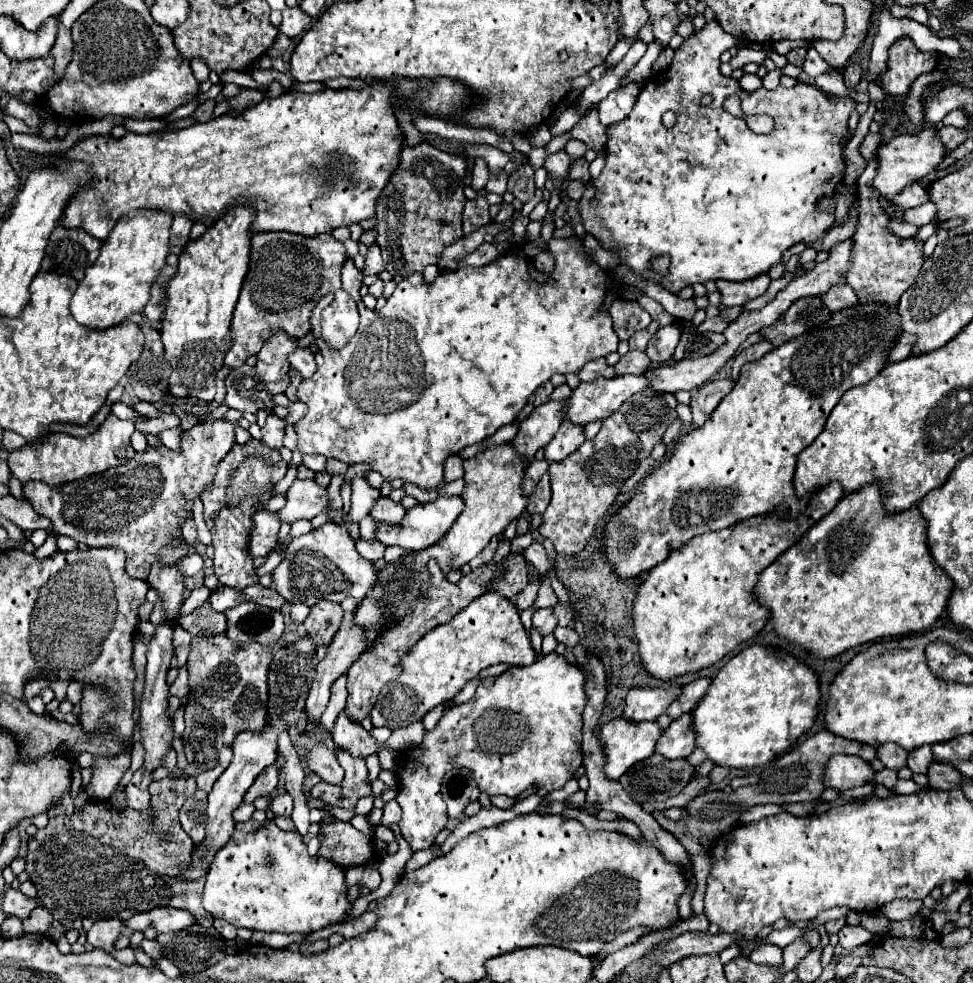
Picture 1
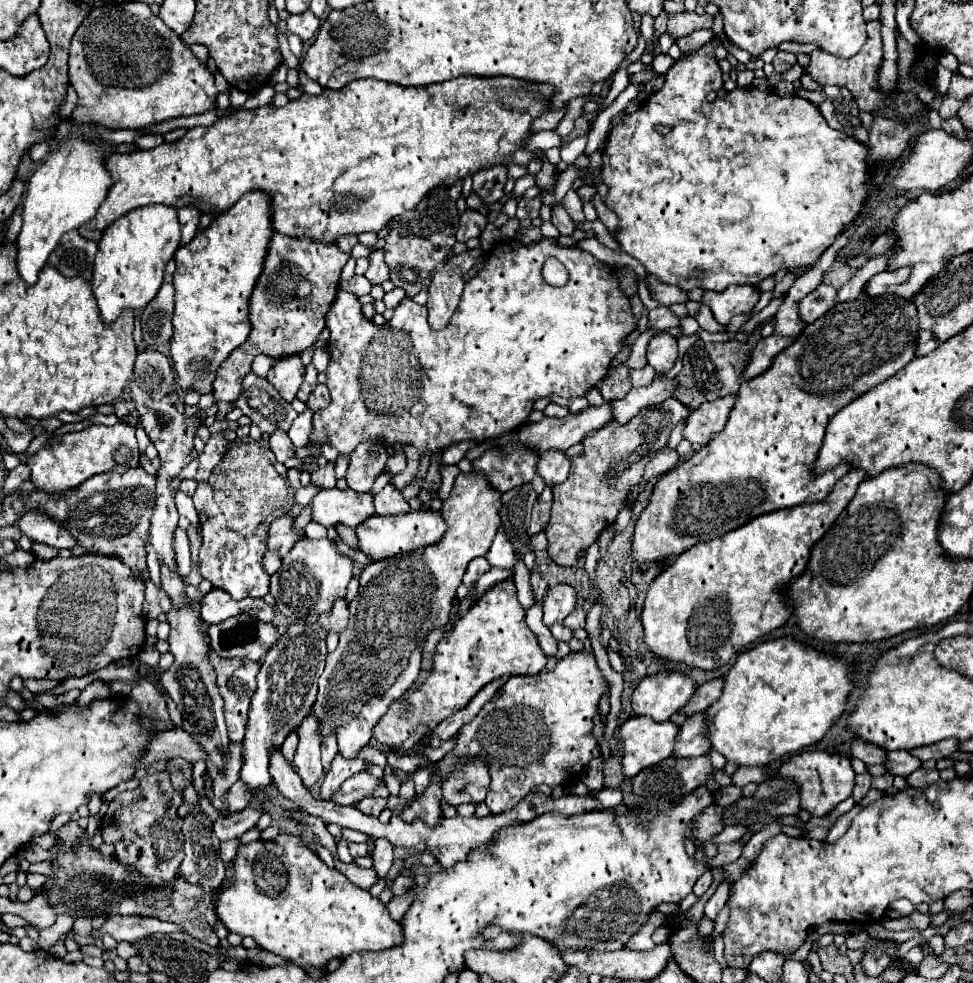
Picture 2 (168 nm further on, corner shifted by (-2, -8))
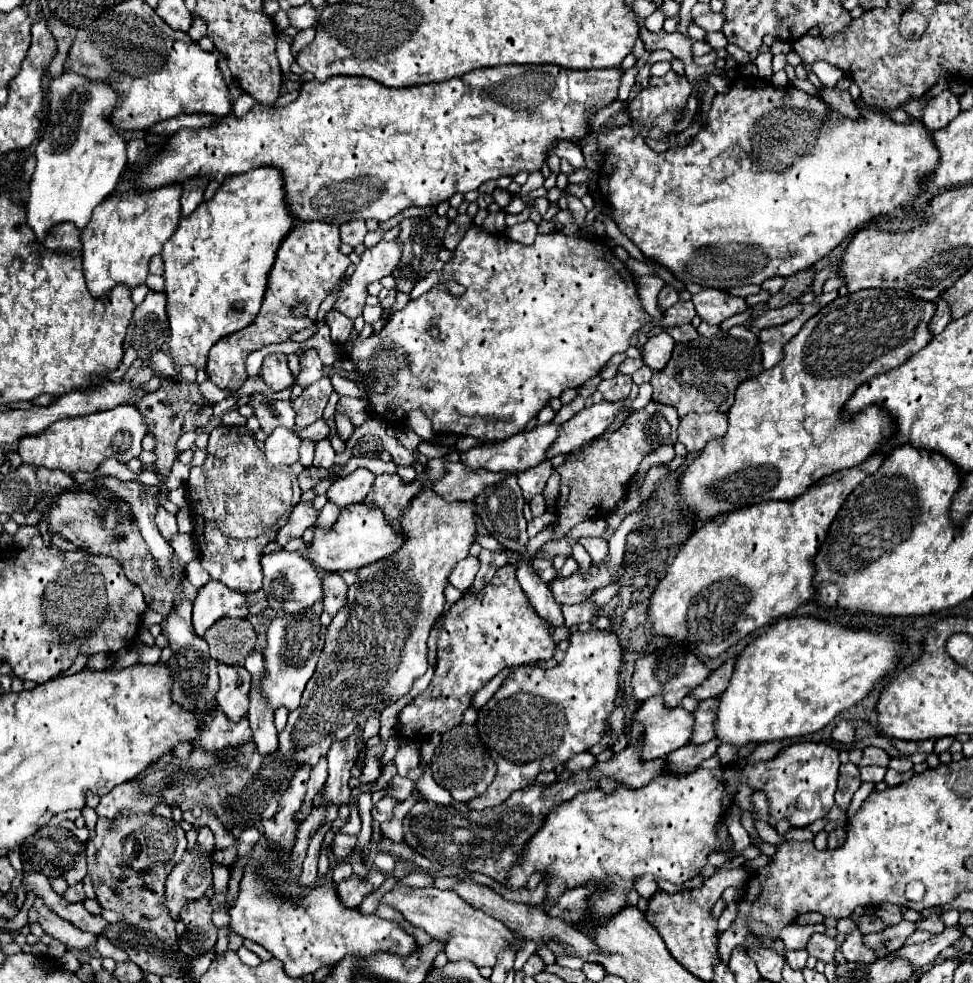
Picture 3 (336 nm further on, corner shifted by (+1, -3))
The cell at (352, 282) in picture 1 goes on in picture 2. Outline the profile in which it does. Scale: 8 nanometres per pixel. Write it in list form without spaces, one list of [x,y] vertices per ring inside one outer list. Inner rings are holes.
[[[542,238],[534,246],[524,246],[518,240],[502,240],[492,248],[484,268],[466,282],[460,304],[446,328],[432,330],[426,306],[416,304],[412,298],[404,298],[396,306],[390,328],[402,328],[402,332],[410,332],[410,340],[414,340],[414,352],[418,352],[418,364],[422,364],[422,400],[418,400],[410,412],[382,416],[382,412],[370,412],[370,408],[366,408],[366,400],[362,400],[362,384],[358,384],[358,372],[362,372],[362,344],[358,344],[358,332],[362,332],[362,324],[366,324],[366,318],[358,296],[338,288],[330,312],[326,314],[326,328],[330,330],[326,386],[332,400],[324,410],[314,412],[314,428],[310,434],[310,444],[330,444],[338,454],[352,454],[358,444],[376,442],[390,448],[396,444],[400,448],[414,446],[420,456],[434,456],[462,440],[484,442],[510,432],[528,420],[534,400],[550,394],[560,394],[562,398],[582,396],[586,390],[596,386],[598,380],[606,376],[614,356],[620,352],[622,340],[636,330],[636,318],[630,312],[630,302],[618,288],[614,268],[596,260],[590,252],[576,246],[558,246],[550,238]],[[548,256],[556,256],[566,264],[570,274],[566,286],[556,288],[542,278],[542,264]]]

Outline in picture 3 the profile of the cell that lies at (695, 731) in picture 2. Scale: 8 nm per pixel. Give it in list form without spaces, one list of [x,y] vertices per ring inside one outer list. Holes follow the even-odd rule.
[[[711,697],[699,703],[697,711],[695,711],[695,729],[693,729],[693,737],[691,743],[707,743],[715,737],[715,717],[717,717],[717,707],[719,707],[719,699]]]

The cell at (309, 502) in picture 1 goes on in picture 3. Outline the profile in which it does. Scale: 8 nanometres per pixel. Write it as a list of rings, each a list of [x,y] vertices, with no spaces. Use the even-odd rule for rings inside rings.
[[[355,469],[353,473],[339,477],[327,491],[327,499],[337,503],[339,507],[347,507],[353,503],[361,503],[371,489],[375,475],[369,469]]]

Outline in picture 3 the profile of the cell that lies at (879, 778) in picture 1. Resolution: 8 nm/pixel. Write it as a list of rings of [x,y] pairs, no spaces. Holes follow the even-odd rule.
[[[861,767],[861,781],[869,781],[869,783],[879,783],[885,777],[885,767]]]

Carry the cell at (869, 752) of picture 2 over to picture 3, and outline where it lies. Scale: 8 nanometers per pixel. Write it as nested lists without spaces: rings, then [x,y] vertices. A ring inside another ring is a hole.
[[[841,721],[835,729],[833,729],[833,733],[831,733],[831,737],[835,739],[835,741],[839,741],[839,743],[853,743],[853,725],[849,723],[849,721]]]

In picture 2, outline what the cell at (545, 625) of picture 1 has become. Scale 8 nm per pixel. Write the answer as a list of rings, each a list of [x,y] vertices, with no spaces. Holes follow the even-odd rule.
[[[558,584],[550,588],[550,592],[544,598],[544,624],[550,628],[554,624],[560,624],[570,610],[576,606],[576,592],[572,586]]]

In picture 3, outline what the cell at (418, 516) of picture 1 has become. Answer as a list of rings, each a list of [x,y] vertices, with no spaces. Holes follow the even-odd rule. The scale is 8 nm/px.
[[[357,503],[351,507],[343,507],[331,529],[323,529],[319,525],[315,527],[315,535],[307,549],[307,559],[313,565],[321,567],[323,571],[335,571],[335,573],[357,571],[359,567],[367,567],[395,553],[401,547],[401,541],[403,541],[401,531],[393,529],[383,519],[383,513],[379,509]]]

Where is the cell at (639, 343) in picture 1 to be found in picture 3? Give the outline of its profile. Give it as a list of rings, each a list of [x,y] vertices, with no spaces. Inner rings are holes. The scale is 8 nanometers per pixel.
[[[665,285],[659,293],[659,309],[669,309],[673,303],[679,301],[679,289],[675,289],[673,285]]]

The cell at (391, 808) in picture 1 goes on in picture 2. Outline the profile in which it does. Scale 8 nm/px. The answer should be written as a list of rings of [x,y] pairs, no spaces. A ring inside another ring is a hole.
[[[378,838],[374,840],[374,854],[372,854],[372,860],[374,860],[374,870],[378,872],[380,878],[386,878],[392,862],[394,862],[394,844],[386,838]]]

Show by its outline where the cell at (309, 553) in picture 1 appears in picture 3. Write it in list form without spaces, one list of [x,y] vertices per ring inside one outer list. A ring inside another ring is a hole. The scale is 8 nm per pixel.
[[[281,549],[279,553],[263,555],[261,567],[263,567],[263,591],[271,609],[295,613],[301,609],[309,609],[315,601],[323,599],[321,575],[315,571],[315,567],[307,559],[303,559],[301,553],[297,551],[287,553]]]

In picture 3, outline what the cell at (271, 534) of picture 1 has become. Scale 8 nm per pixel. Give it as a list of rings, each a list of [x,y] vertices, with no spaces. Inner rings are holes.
[[[303,501],[297,503],[297,505],[293,507],[293,511],[291,511],[291,517],[289,517],[287,525],[279,529],[279,533],[277,533],[277,543],[283,547],[283,545],[289,543],[291,539],[301,537],[301,535],[305,533],[305,529],[309,529],[309,527],[315,525],[317,515],[319,515],[319,511],[317,511],[311,503],[303,503]]]

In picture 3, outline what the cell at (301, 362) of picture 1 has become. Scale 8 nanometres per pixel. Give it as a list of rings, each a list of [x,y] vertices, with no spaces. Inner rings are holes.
[[[327,377],[309,385],[307,389],[303,389],[303,393],[293,401],[293,407],[297,411],[295,427],[303,429],[303,427],[309,427],[311,423],[315,423],[317,419],[321,419],[321,413],[327,405],[331,393],[333,393],[333,385]]]

